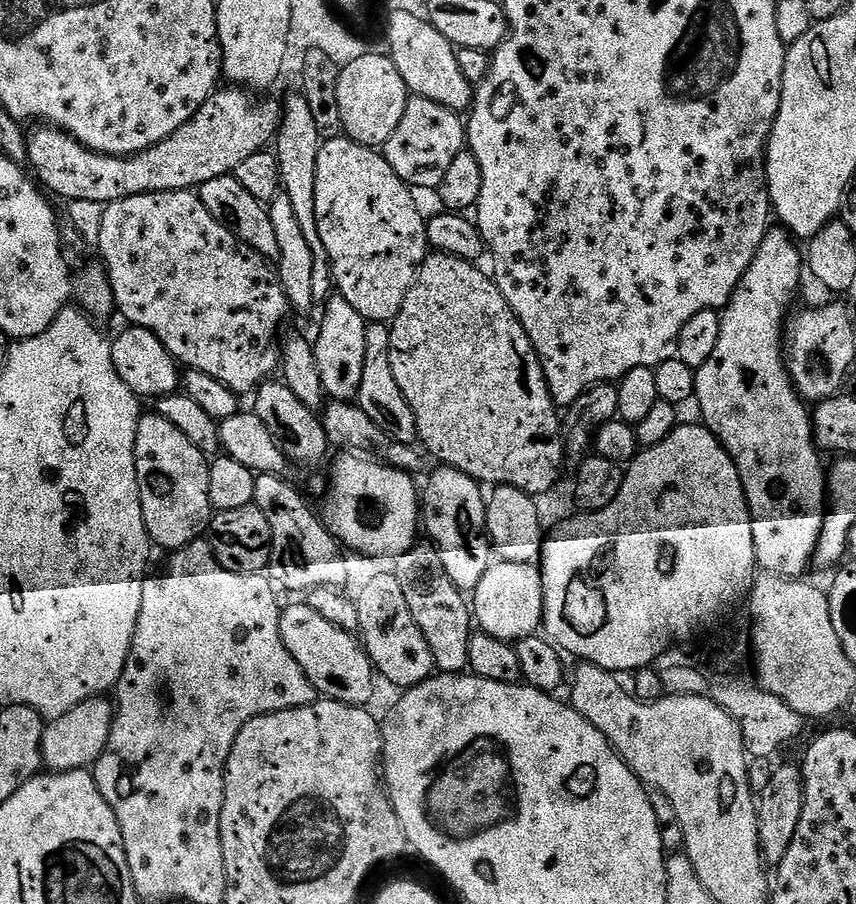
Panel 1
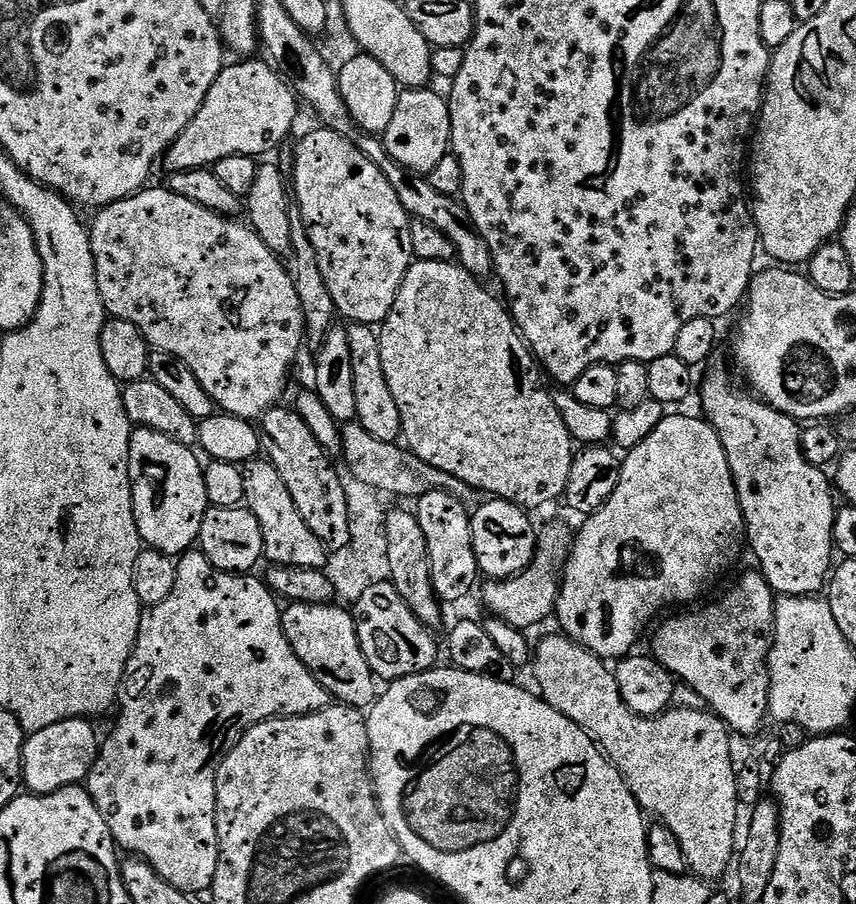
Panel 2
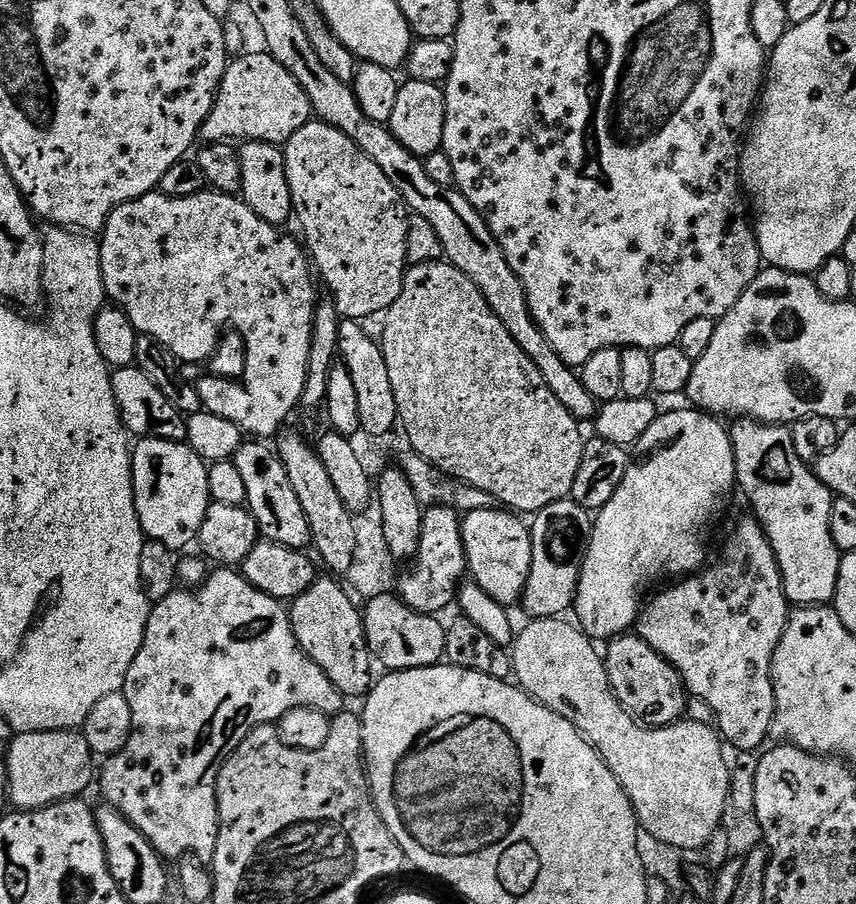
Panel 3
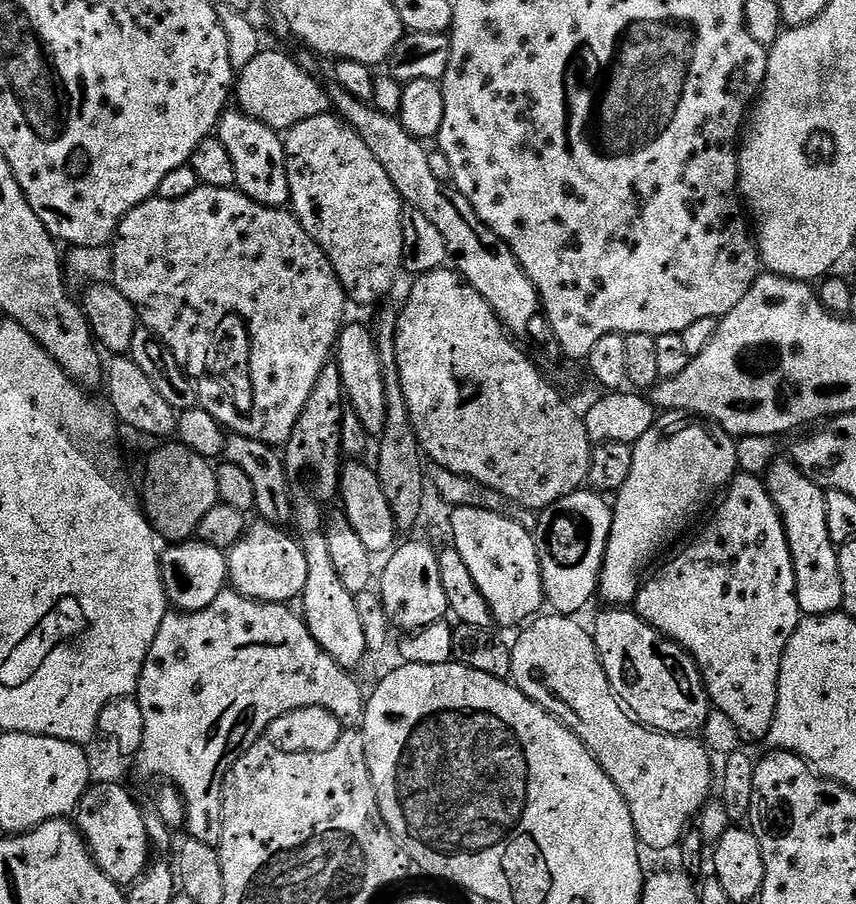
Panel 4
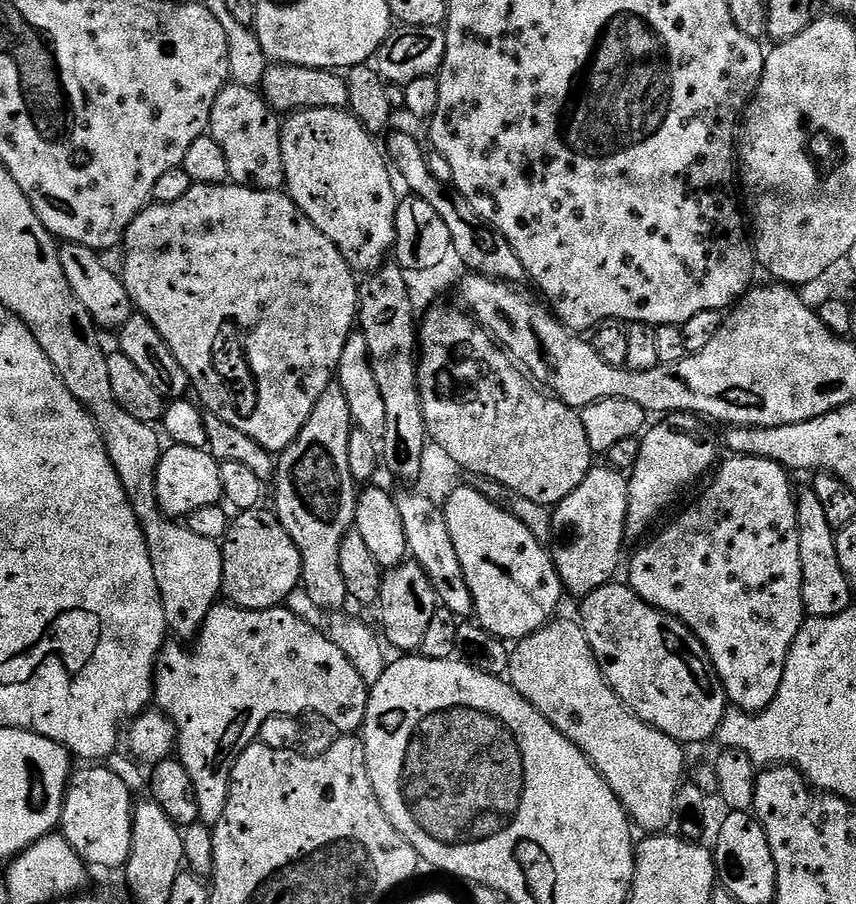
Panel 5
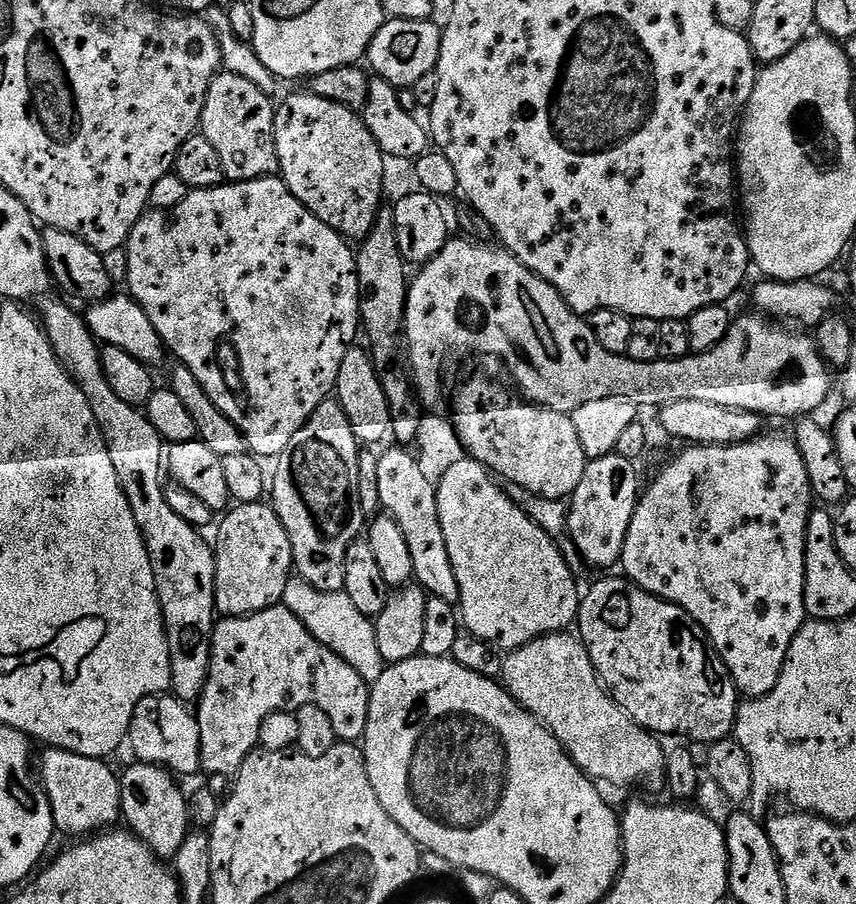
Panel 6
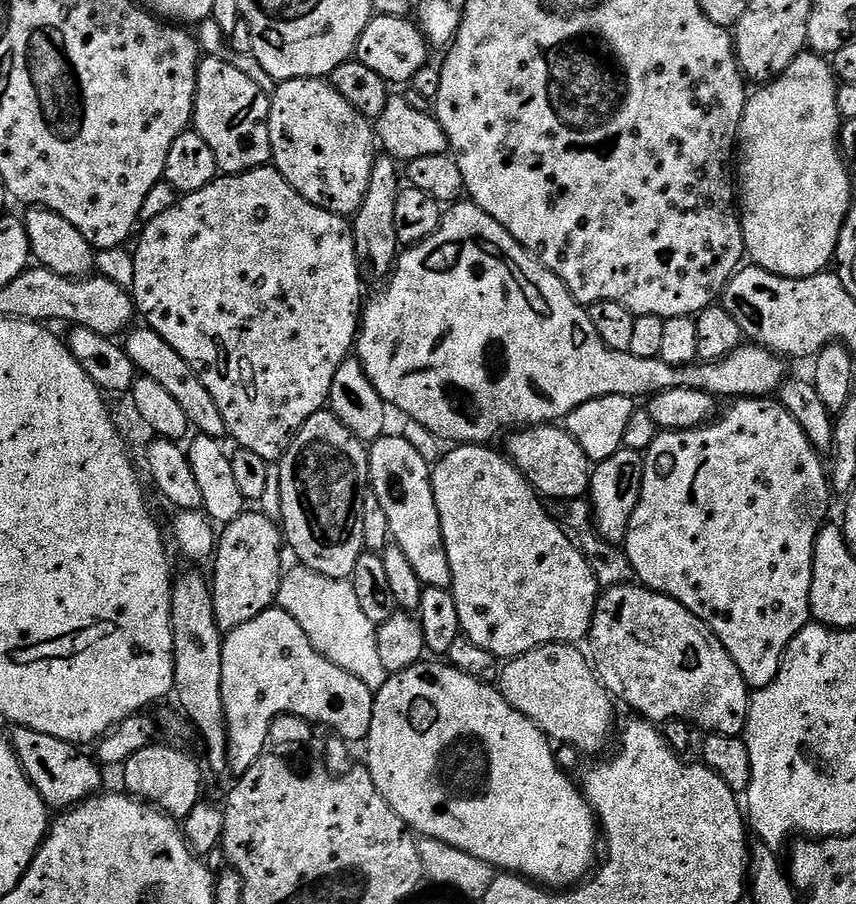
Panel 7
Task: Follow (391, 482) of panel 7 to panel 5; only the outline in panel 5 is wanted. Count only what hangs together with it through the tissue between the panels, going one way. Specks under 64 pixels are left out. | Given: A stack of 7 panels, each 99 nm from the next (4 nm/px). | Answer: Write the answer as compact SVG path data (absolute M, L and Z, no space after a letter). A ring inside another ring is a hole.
M417 490L399 494L396 504L402 516L408 556L422 566L422 570L426 570L426 578L430 578L430 586L434 586L439 607L461 618L471 617L476 611L474 598L470 594L470 586L466 586L466 574L462 574L462 562L458 562L458 553L450 538L450 526L446 526L443 507L434 505Z

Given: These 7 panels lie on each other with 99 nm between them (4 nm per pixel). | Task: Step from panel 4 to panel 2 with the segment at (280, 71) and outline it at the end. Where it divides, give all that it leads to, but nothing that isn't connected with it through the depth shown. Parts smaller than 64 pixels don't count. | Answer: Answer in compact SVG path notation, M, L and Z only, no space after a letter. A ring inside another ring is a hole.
M244 58L239 61L241 64L229 63L218 74L198 114L194 114L186 130L182 130L168 147L169 173L212 168L222 158L264 158L260 156L274 151L287 138L296 124L298 97L291 83L271 63L263 64L256 59Z

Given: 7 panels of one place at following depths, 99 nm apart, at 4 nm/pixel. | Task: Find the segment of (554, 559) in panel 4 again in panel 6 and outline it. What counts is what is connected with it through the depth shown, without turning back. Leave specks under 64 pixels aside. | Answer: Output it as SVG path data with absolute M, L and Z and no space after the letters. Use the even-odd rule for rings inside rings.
M615 454L589 459L586 474L582 474L582 482L578 482L578 490L574 490L574 494L570 498L568 525L574 538L574 546L578 546L578 550L584 555L585 562L593 569L620 564L626 534L630 530L630 518L634 518L636 502L642 495L640 472L636 467L637 465L633 461Z

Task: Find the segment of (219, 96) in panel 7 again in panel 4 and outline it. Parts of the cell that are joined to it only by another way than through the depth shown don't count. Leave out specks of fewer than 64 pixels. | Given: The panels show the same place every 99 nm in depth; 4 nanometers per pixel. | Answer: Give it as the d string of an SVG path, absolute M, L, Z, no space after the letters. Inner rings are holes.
M239 110L225 111L218 125L218 139L234 162L235 187L254 202L271 208L283 208L291 201L286 170L286 154L281 133Z

